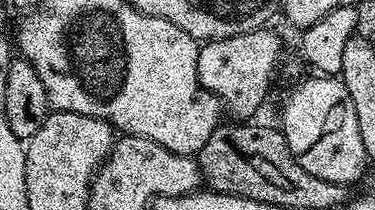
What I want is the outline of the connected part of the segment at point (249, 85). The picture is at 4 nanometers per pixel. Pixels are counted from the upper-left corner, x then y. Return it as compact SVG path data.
M271 27L255 28L253 32L238 34L221 40L210 40L200 44L198 54L198 78L206 91L220 97L225 105L232 107L235 119L247 121L264 104L276 67L280 64L280 36L271 32Z

